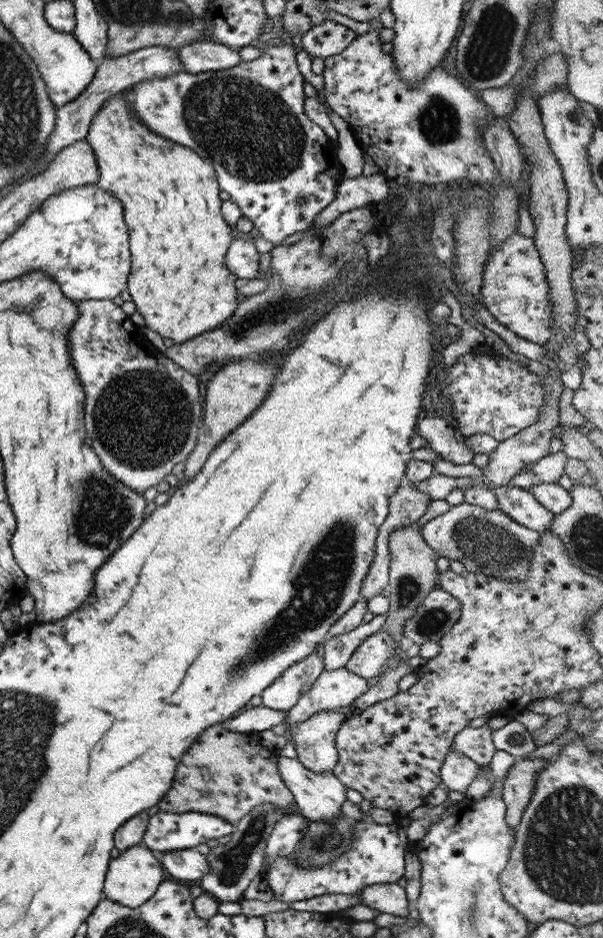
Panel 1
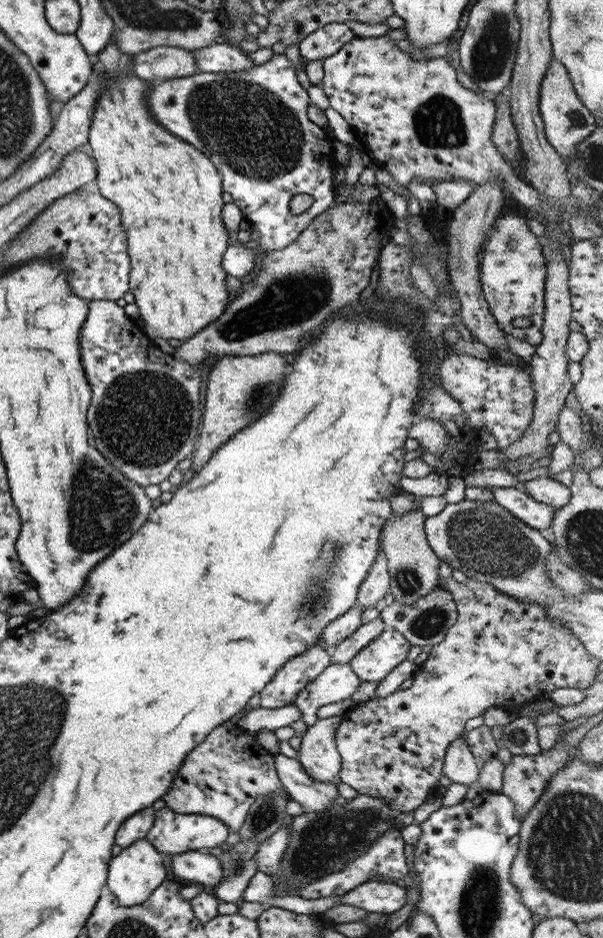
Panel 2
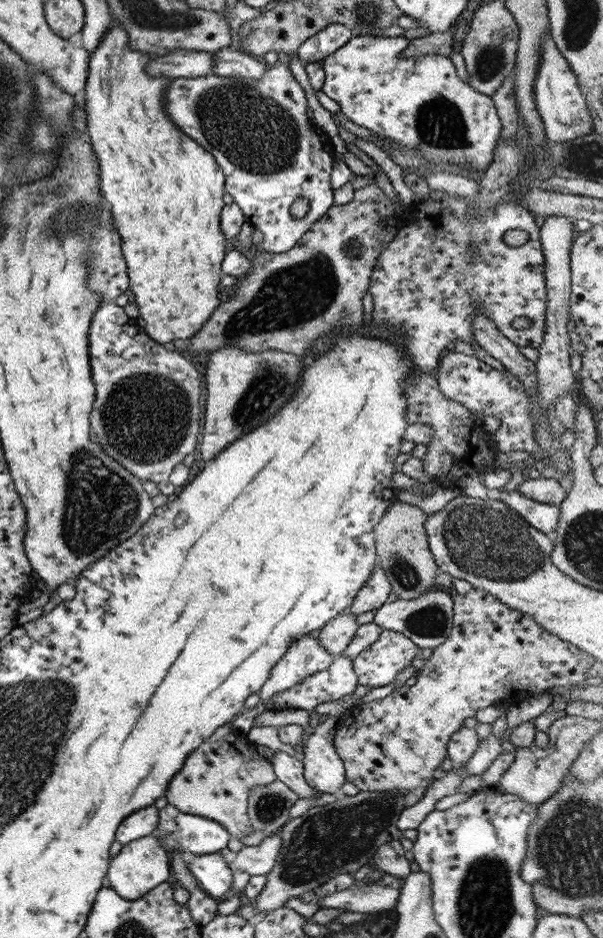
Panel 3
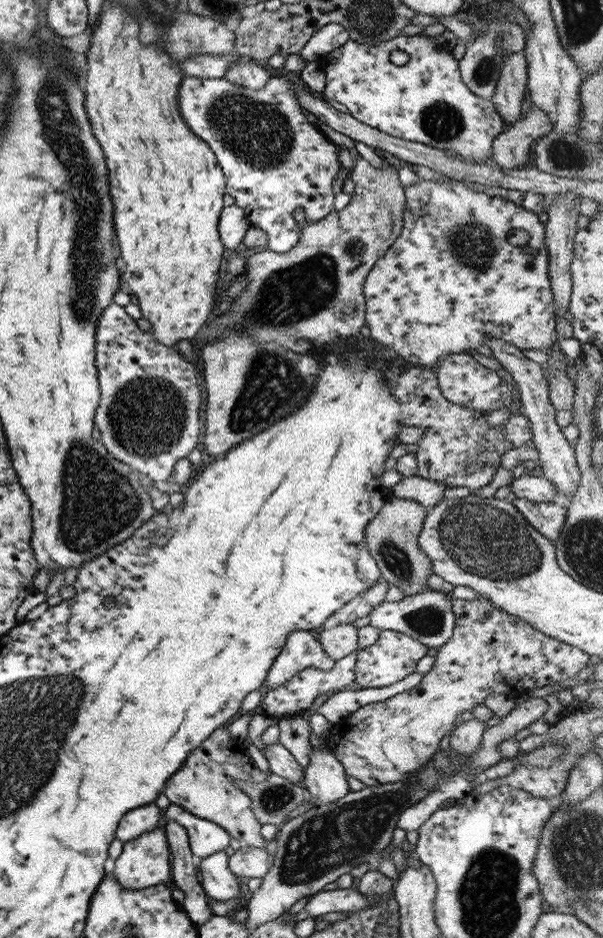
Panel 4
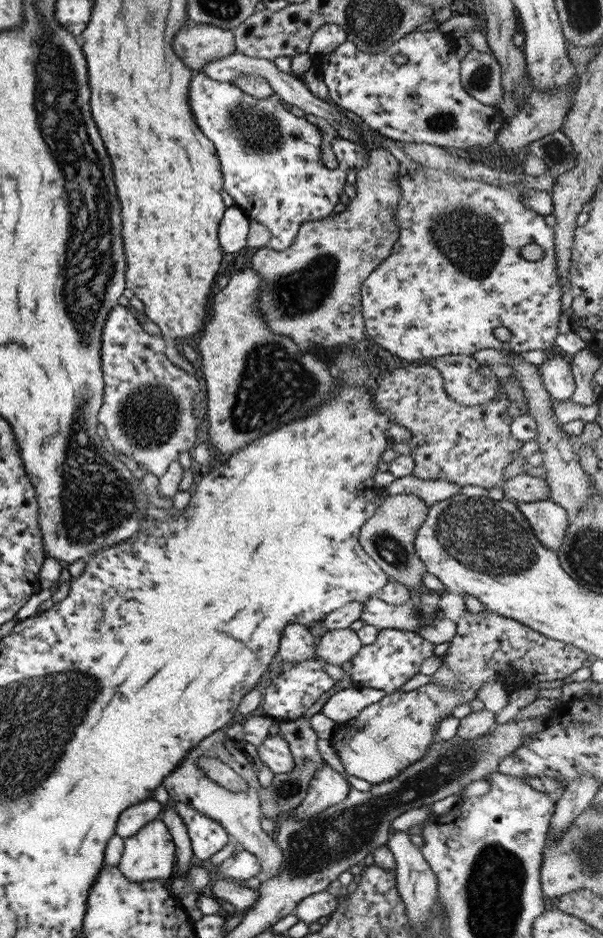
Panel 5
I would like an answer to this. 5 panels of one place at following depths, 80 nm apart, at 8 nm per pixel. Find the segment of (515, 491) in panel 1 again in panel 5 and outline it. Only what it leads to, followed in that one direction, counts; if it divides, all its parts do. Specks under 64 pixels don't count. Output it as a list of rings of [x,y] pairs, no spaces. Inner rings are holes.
[[[549,498],[535,502],[519,502],[516,506],[538,541],[545,548],[556,552],[569,523],[566,510],[551,502]]]

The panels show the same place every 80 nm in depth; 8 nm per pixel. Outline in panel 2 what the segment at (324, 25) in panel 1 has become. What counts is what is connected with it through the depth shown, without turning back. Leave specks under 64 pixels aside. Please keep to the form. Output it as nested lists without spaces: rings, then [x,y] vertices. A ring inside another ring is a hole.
[[[329,22],[303,37],[297,48],[306,61],[324,59],[335,54],[354,36],[345,22]]]

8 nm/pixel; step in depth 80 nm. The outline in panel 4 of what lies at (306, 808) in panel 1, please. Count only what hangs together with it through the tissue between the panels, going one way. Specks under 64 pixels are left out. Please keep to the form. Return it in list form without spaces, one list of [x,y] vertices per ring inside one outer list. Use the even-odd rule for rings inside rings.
[[[280,743],[265,745],[261,752],[269,763],[269,772],[273,777],[287,779],[292,783],[302,782],[304,774],[301,767]]]

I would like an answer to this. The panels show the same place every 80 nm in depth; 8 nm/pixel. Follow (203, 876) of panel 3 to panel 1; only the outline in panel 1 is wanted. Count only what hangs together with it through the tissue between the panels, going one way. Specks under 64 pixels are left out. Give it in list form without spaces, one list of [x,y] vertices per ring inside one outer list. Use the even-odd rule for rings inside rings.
[[[180,848],[169,852],[161,852],[163,857],[159,859],[162,872],[170,880],[199,880],[207,871],[207,859],[205,855],[189,849]]]

